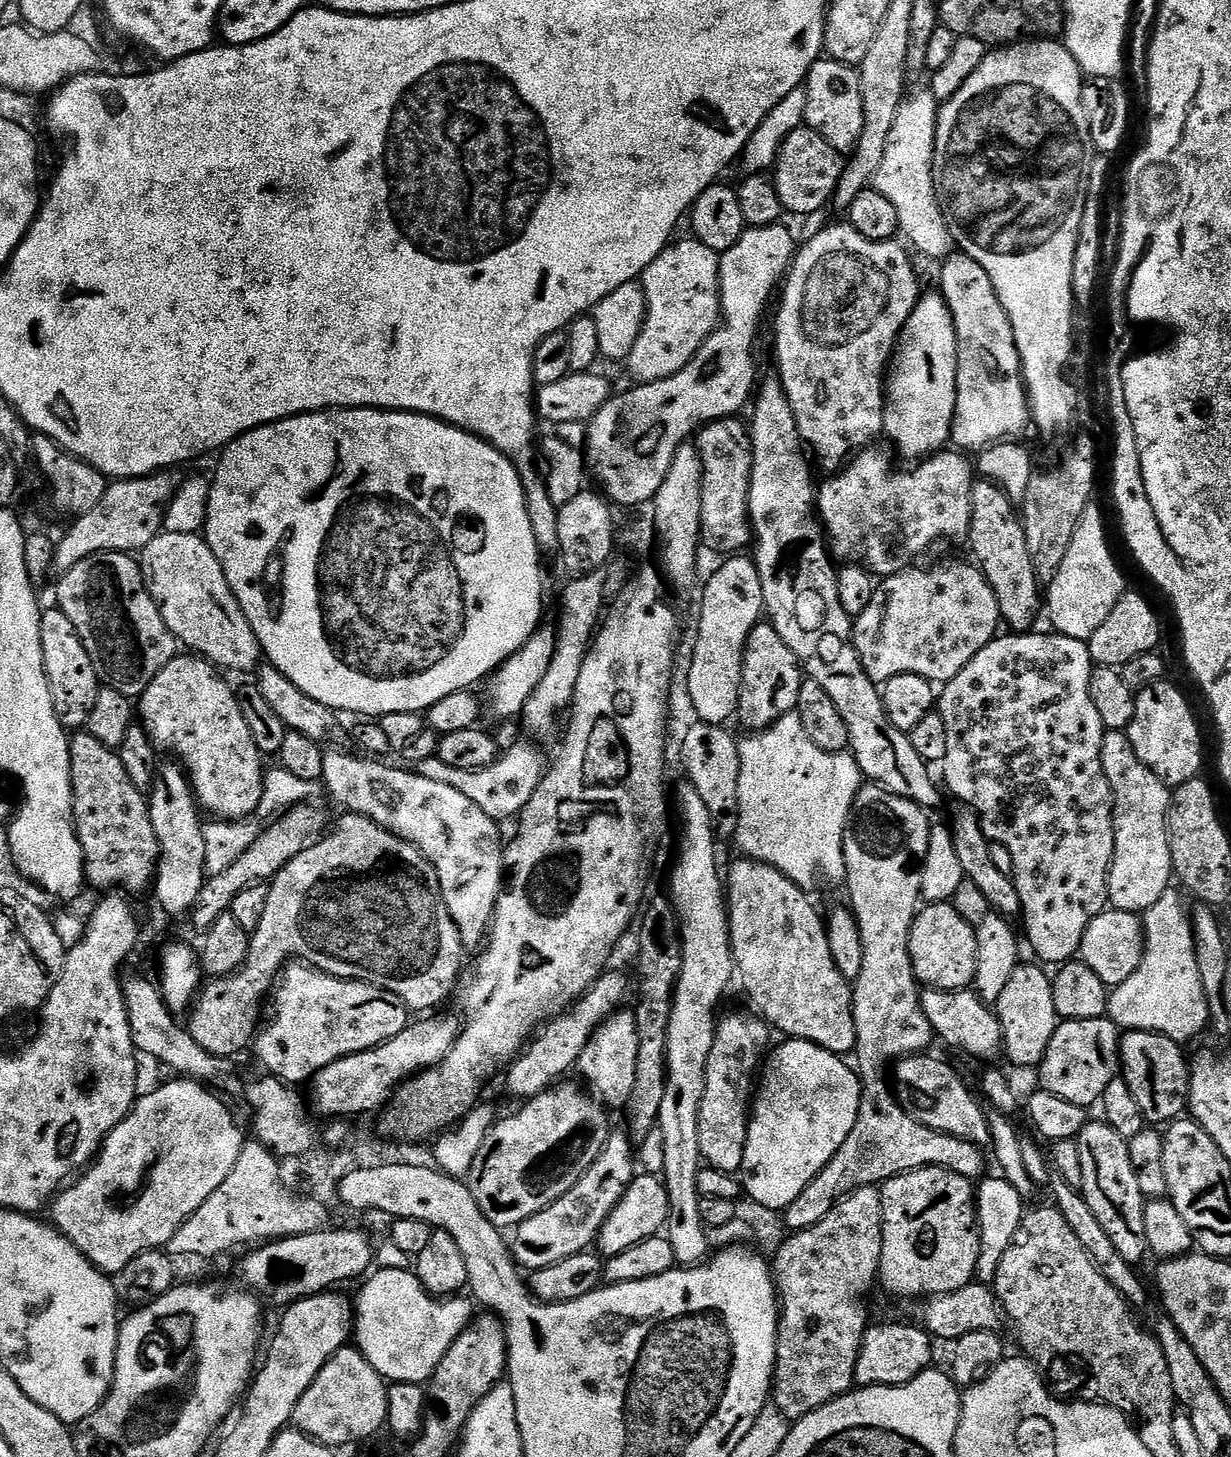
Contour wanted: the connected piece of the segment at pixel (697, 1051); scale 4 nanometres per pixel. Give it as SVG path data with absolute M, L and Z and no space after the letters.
M688 782L676 792L676 800L680 803L680 820L684 823L684 833L680 836L680 857L676 860L676 869L672 872L672 892L670 891L670 899L673 908L676 910L676 919L680 922L680 945L682 946L682 966L680 967L680 977L676 979L676 993L672 995L672 1009L670 1010L670 1026L666 1034L666 1054L668 1055L668 1077L666 1078L666 1094L662 1097L662 1111L656 1119L658 1130L662 1134L662 1150L666 1154L666 1166L662 1173L664 1188L668 1191L668 1222L666 1225L666 1235L670 1242L670 1247L674 1250L674 1258L677 1265L680 1266L695 1266L703 1264L709 1259L710 1251L708 1252L708 1235L709 1229L702 1222L702 1214L700 1213L701 1195L698 1190L698 1174L702 1167L702 1157L700 1154L700 1143L698 1142L698 1122L700 1121L700 1103L702 1102L702 1094L706 1090L706 1066L710 1058L710 1050L714 1046L714 1038L716 1037L716 1026L718 1023L718 1015L716 1016L716 1007L720 1004L720 999L724 996L724 991L728 988L728 983L734 980L734 961L732 959L732 936L728 932L728 905L726 903L726 884L722 879L722 868L720 872L720 864L716 861L716 842L718 835L714 827L714 819L711 813L706 808L705 802L699 797L698 790L692 787Z

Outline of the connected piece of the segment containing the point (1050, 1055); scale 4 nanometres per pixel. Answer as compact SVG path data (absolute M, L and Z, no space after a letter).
M1104 1016L1085 1020L1065 1020L1057 1023L1054 1038L1050 1038L1050 1046L1046 1046L1046 1054L1038 1065L1039 1087L1058 1098L1066 1098L1066 1102L1074 1102L1085 1110L1091 1109L1091 1104L1092 1107L1099 1105L1102 1090L1106 1090L1106 1086L1110 1086L1110 1082L1117 1079L1120 1070L1121 1035L1121 1029L1116 1027L1116 1023Z

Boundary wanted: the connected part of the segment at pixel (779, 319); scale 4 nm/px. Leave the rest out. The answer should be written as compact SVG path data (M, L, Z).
M847 222L832 224L824 228L808 245L797 251L796 258L786 277L784 288L784 301L780 304L780 313L776 316L776 364L780 367L778 379L780 385L786 390L786 398L790 402L790 410L794 410L794 422L798 422L798 434L801 441L809 449L816 451L820 464L828 470L836 470L841 467L853 454L862 448L869 447L872 440L884 431L884 397L886 395L886 373L890 368L890 361L898 347L900 332L906 326L914 306L920 301L922 287L916 277L916 268L908 257L909 249L903 243L896 240L871 240L862 238L858 230L854 230Z

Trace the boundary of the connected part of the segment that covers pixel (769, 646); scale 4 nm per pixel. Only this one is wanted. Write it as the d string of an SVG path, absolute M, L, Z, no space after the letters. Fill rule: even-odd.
M759 622L750 630L744 650L744 673L741 675L741 696L738 720L748 727L748 730L763 730L778 718L790 714L798 706L798 694L802 690L806 673L800 667L800 660L782 642L778 630L770 622Z

